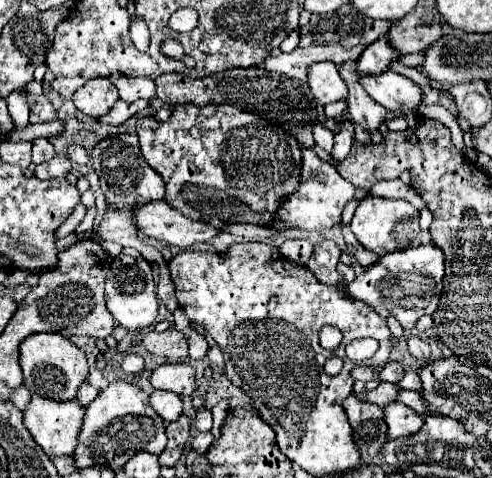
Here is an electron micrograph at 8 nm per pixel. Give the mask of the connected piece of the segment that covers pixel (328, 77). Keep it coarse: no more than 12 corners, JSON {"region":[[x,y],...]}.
{"region":[[333,62],[309,70],[321,106],[347,100],[349,90]]}

